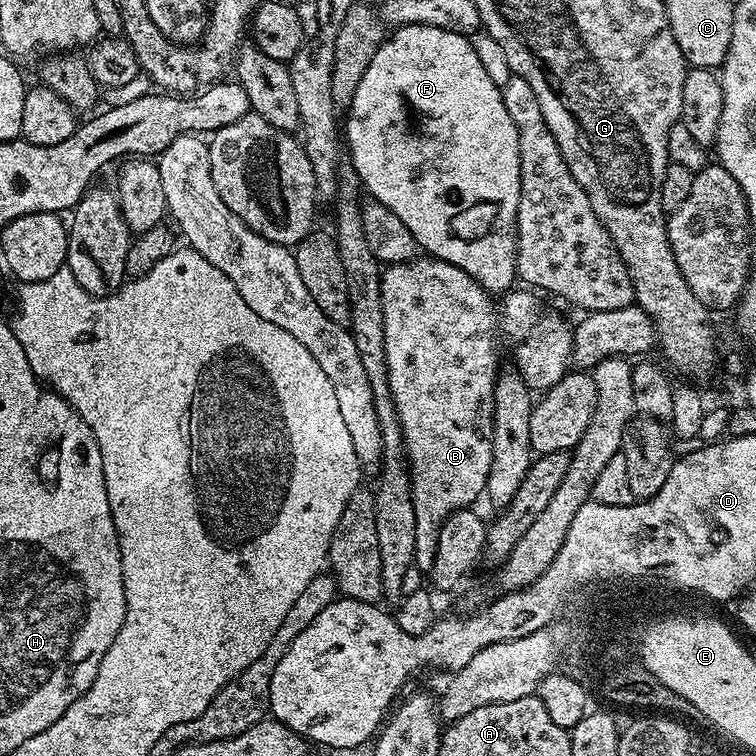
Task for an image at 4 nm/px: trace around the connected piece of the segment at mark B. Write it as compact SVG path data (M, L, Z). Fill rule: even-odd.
M417 258L405 264L390 264L381 275L382 317L385 323L386 366L389 368L390 394L397 407L401 430L404 435L407 461L412 478L412 497L414 498L414 565L421 572L431 573L434 566L434 554L438 546L438 534L453 512L467 509L476 499L485 495L492 461L492 395L496 385L496 304L493 297L470 274L458 270L445 260L435 258Z

